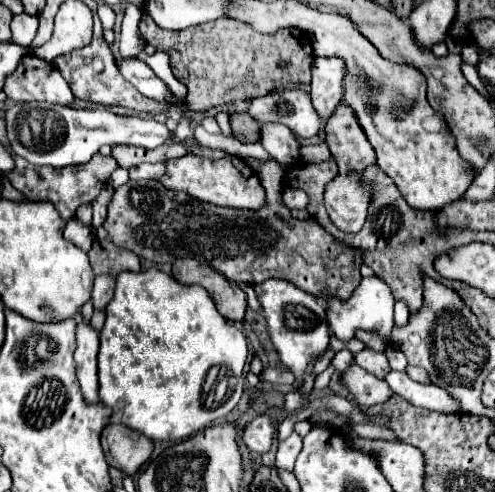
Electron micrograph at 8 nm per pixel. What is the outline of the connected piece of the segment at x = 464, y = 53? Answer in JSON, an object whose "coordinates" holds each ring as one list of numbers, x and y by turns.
{"coordinates":[[465,44,463,50,461,50,461,58,463,58,463,62,467,62,467,64,471,64,471,66,477,68,477,62,479,62,479,48,477,48,475,44]]}

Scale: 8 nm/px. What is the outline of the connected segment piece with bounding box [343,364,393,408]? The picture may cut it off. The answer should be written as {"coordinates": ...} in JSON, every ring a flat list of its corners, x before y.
{"coordinates":[[353,364,349,370,343,372,343,382,355,396,357,404,365,408,387,402,393,396,393,390,385,384,385,380,373,378,373,374,361,370,357,364]]}

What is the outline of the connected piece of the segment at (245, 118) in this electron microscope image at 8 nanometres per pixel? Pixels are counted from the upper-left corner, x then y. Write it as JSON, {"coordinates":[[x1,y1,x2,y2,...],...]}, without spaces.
{"coordinates":[[247,112,231,114,231,128,233,128,233,134,237,136,237,140,243,144,257,142,257,138,261,134,259,122,255,122]]}

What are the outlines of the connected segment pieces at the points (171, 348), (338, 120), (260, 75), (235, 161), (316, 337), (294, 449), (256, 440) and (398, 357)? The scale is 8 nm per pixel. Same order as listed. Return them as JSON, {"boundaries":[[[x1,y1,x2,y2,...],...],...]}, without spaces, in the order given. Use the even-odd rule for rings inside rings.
{"boundaries":[[[149,268,149,270,143,270,139,274,137,272,121,272,117,276,115,296,113,296,113,300,107,306,107,320,105,320,105,326,101,330,101,348,99,348,99,400,105,406,113,406,115,412,121,414,121,422,125,426,129,426,131,430,137,430,137,432,145,434,151,440,173,440,173,442,179,442,179,440,191,438,201,428,205,428,207,424,211,424,211,412,201,406,201,386,205,382,207,370,211,366,229,366,229,370,233,370,233,376,239,382,243,382,243,364,245,364,245,358,247,358,247,340,245,340,245,336,241,334,241,330,231,320,225,320,217,312,215,302,205,292,205,288,201,288,201,286,183,286,173,276,161,272,159,268]],[[339,104,337,110,331,114,331,118,325,122,325,142,337,162,339,176,331,180,325,188,325,208,331,218,331,222,343,230,343,232,357,232,363,228,365,218,367,218,367,208,369,208,369,190,361,186,361,172,377,164,375,150,371,148,367,136,363,134,361,126,357,124,357,118,349,106]],[[143,14,139,30,147,44,157,44,157,48,169,52,173,76,183,84,187,80,187,108,193,112,205,112,235,100,265,96,289,84,309,84,311,78,311,40,309,34,297,28,281,28,273,34,261,34,245,26,245,22,219,18,181,32,169,32,159,28,149,14],[281,62,287,62,287,66,279,68]],[[187,154,183,158,169,160,165,164,165,174,159,178,159,182,173,192,185,192,191,198,197,198,201,202,209,202,215,206,229,206,239,210,259,210,267,204,265,188,259,182,259,176,239,158,223,158,223,160,211,160,211,158,199,158,193,154]],[[267,280,263,284,257,284,255,292,259,296,261,310,267,318,269,336,281,356,281,362,295,374,299,382,297,390,301,392,303,382,299,378,305,374,307,366,329,348,329,324,325,318,325,308,315,296,283,280]],[[293,432,289,438,279,442,279,450,277,450,277,458,275,458,275,466,279,470,287,470,293,472,297,454,301,452,301,438]],[[257,416,253,422,247,424,243,440,249,446,249,450,255,450,259,454,265,454,271,450,275,438,275,426,269,416]],[[389,346,385,350,385,355,388,359,389,365,392,370,405,372,408,366,408,363,403,352,401,352,400,350,398,350,397,348,393,346]]]}

